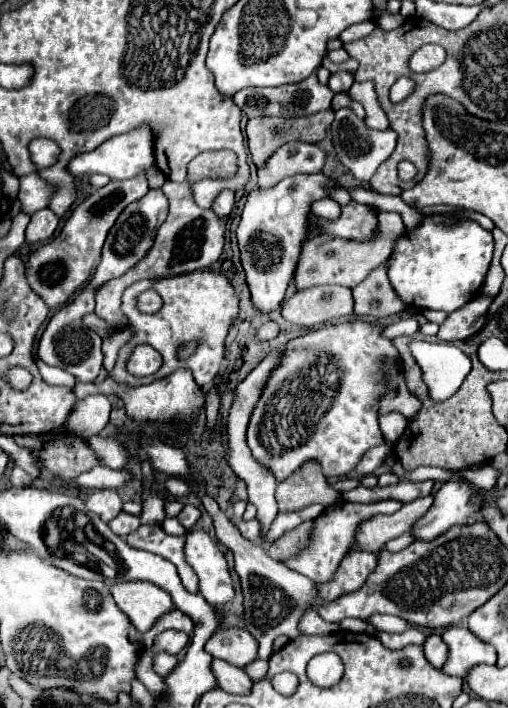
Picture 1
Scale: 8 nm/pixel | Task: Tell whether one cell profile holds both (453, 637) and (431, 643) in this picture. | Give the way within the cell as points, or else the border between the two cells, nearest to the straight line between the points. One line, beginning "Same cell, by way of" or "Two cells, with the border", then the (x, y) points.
Two cells, with the border (441, 635), (449, 651), (446, 664), (442, 670)

